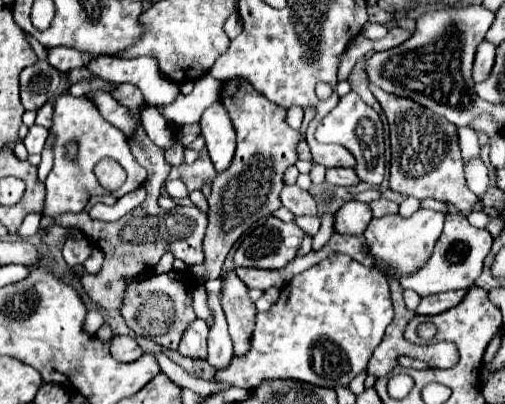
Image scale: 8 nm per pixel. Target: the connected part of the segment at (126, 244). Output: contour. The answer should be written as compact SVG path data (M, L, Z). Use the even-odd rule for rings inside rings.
M121 83L113 89L109 89L109 93L113 95L113 99L117 99L121 105L125 105L133 117L137 119L137 129L133 133L129 141L131 151L135 155L135 159L147 169L147 181L145 181L145 189L147 189L147 197L145 201L135 207L131 213L127 213L125 217L121 217L115 223L103 223L103 221L91 221L91 217L81 211L81 213L65 213L57 217L57 223L63 227L75 227L81 229L85 233L85 237L89 241L93 241L105 255L105 263L99 271L97 277L93 275L85 275L81 277L83 289L87 291L87 295L101 305L103 309L119 309L125 297L125 289L129 287L129 283L133 281L133 277L153 269L166 251L171 251L177 259L185 261L185 263L203 263L203 237L205 237L205 229L207 229L207 215L201 213L197 207L179 207L175 211L163 211L157 203L159 199L159 191L167 179L167 171L171 171L169 163L163 157L163 149L159 149L157 145L151 143L151 139L147 137L143 125L141 125L141 107L145 105L141 91L131 85L131 83Z

